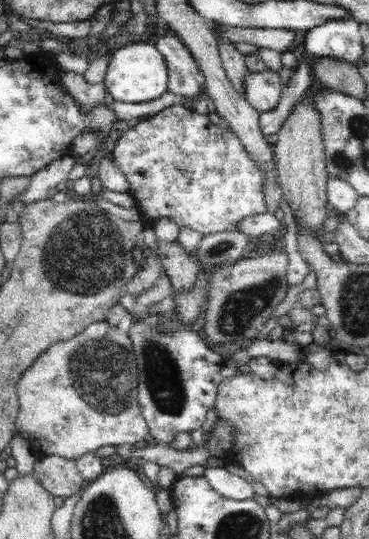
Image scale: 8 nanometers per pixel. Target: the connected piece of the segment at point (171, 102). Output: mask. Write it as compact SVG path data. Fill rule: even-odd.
M164 91L158 99L152 99L148 103L122 103L122 101L114 101L110 103L110 111L114 111L116 119L136 119L136 117L148 117L148 115L158 115L160 111L168 109L168 107L176 107L176 105L182 105L182 107L192 107L196 97L200 93L196 93L194 97L180 97L172 91Z

